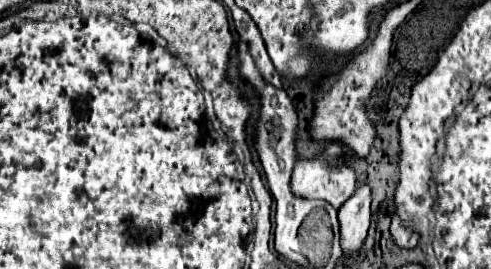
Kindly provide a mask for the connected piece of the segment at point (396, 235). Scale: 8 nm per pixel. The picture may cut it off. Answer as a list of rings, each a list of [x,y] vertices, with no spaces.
[[[393,216],[393,222],[391,222],[391,236],[399,248],[415,248],[419,242],[419,234],[415,232],[411,234],[411,230],[407,230],[397,216]]]

